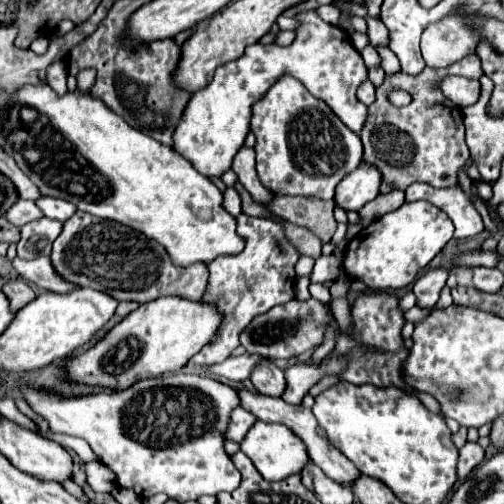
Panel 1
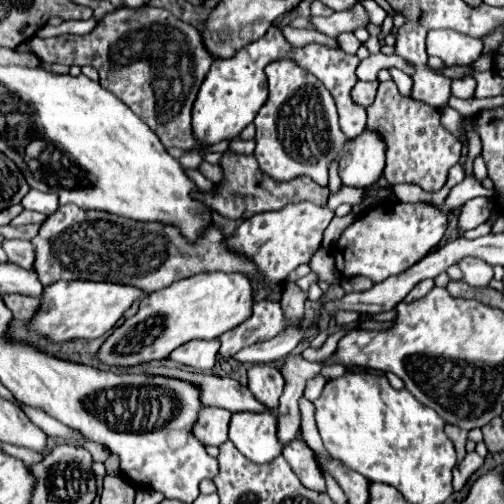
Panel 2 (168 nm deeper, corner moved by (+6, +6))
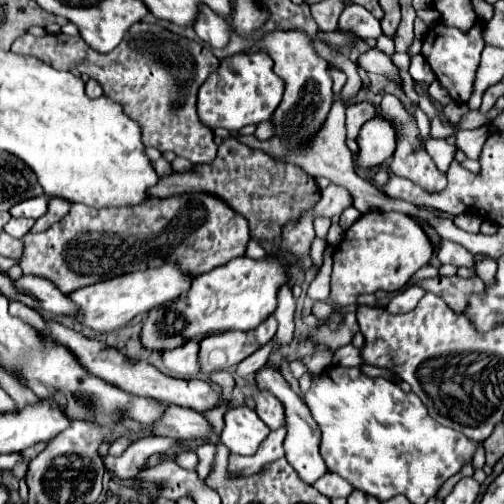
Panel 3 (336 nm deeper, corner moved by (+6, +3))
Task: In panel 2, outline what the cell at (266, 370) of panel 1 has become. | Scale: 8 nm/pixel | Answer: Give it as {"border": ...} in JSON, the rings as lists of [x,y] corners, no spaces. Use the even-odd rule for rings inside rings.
{"border":[[[252,366],[248,370],[248,390],[254,398],[266,406],[266,410],[278,410],[278,398],[284,390],[284,378],[280,370],[272,366]]]}

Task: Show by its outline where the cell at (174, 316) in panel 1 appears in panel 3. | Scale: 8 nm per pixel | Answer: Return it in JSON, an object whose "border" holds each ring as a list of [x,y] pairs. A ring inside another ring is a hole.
{"border":[[[236,257],[236,259],[228,261],[226,265],[212,269],[210,273],[196,275],[196,279],[192,279],[192,283],[190,283],[190,289],[184,295],[180,295],[178,299],[174,299],[174,303],[164,303],[164,305],[148,311],[148,317],[142,323],[140,343],[142,343],[144,349],[170,351],[170,349],[180,347],[188,341],[200,343],[204,337],[214,335],[214,333],[232,331],[232,329],[248,331],[248,329],[256,327],[260,321],[264,321],[276,309],[278,287],[284,285],[288,279],[290,277],[286,275],[284,263],[278,261],[276,257],[266,257],[262,261],[254,261],[250,257]]]}

